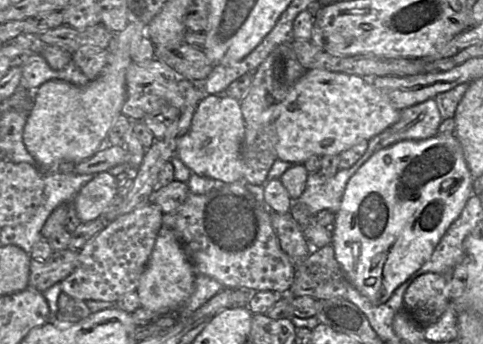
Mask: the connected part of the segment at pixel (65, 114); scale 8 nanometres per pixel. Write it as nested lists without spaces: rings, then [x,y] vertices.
[[[127,23],[109,44],[109,57],[103,72],[84,86],[63,80],[50,80],[34,92],[34,104],[24,128],[27,151],[43,169],[57,169],[61,163],[78,164],[93,157],[107,143],[108,132],[121,115],[126,99],[126,71],[131,59],[131,45],[145,36],[146,26]]]

